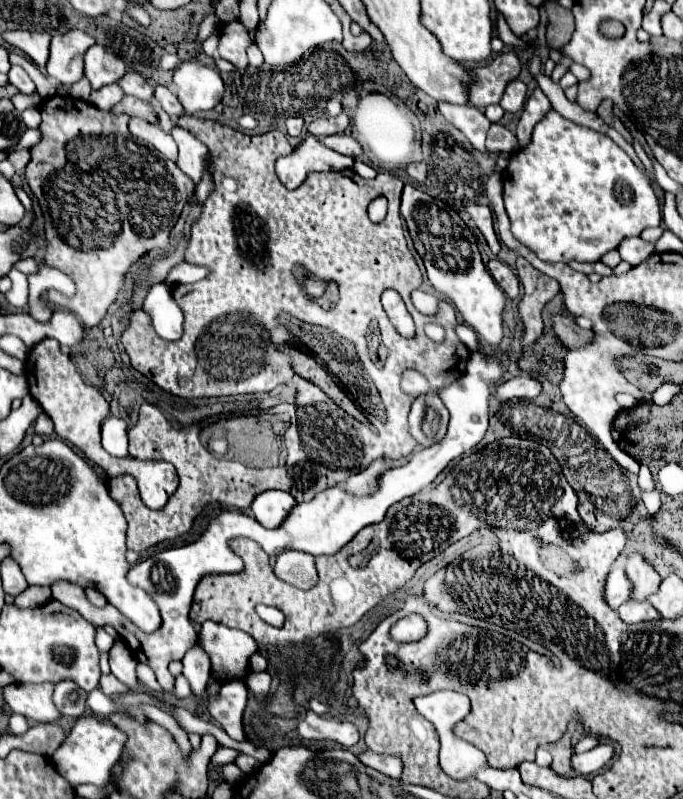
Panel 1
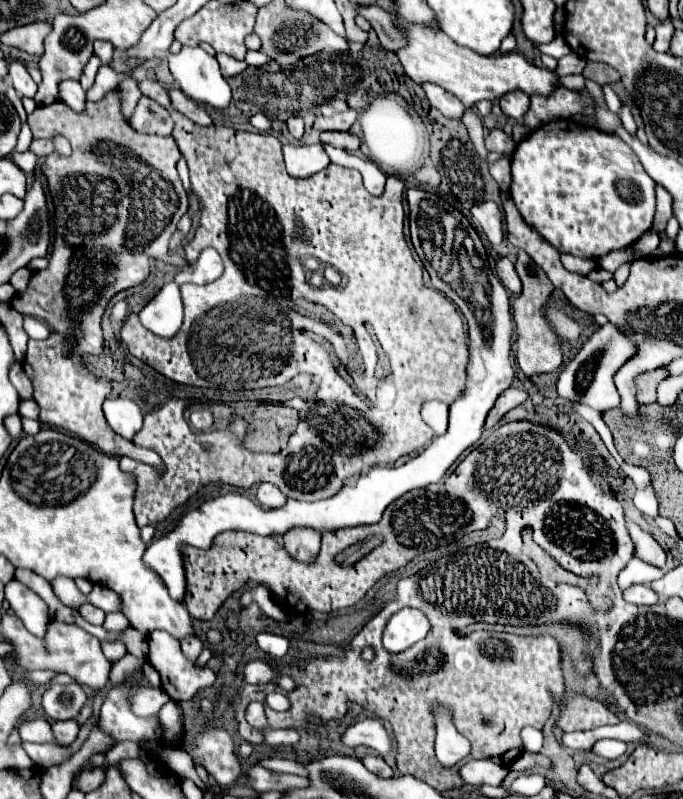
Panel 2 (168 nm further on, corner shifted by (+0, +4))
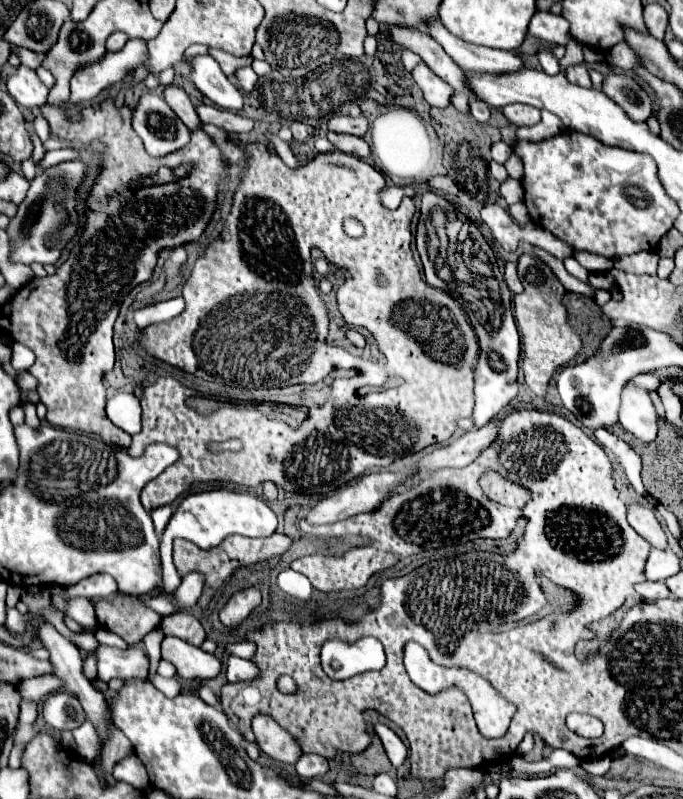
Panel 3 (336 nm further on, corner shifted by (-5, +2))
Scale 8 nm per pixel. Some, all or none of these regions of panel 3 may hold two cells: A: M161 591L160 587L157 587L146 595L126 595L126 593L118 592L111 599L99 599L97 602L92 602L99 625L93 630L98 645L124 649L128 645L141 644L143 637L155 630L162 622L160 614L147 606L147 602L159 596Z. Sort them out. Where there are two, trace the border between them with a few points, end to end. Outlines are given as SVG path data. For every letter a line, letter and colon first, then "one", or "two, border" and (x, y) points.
A: two, border (99, 626), (106, 627), (116, 633), (127, 645)

